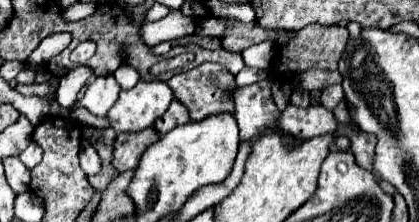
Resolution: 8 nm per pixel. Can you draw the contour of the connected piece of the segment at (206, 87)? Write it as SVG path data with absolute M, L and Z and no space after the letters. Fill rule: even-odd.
M201 63L201 65L193 67L193 69L189 69L189 71L177 73L167 81L167 85L173 89L175 99L185 103L185 107L189 109L193 121L201 121L201 119L205 119L209 115L223 113L223 111L233 113L233 101L231 101L229 93L231 93L231 89L235 85L235 77L219 63Z

